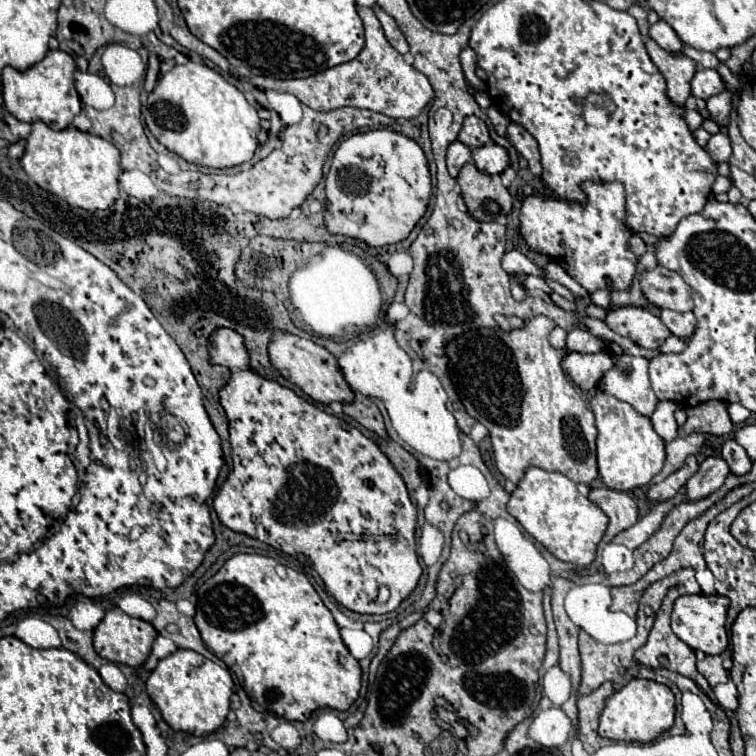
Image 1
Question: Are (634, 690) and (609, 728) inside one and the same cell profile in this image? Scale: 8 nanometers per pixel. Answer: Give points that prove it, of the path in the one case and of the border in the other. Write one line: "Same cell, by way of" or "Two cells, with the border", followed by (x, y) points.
Same cell, by way of (611, 728)

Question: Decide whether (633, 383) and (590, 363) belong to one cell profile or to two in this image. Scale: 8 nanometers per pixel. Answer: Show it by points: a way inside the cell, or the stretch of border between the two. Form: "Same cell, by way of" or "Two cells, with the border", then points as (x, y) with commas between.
Two cells, with the border (598, 390), (600, 380), (604, 377), (604, 374), (617, 366), (620, 354)

